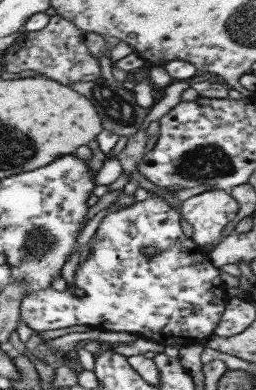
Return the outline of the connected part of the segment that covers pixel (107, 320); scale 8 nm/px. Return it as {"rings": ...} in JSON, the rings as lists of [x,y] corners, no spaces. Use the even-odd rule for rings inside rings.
{"rings":[[[150,193],[147,199],[105,214],[99,220],[92,239],[85,260],[74,272],[73,286],[66,286],[61,291],[49,287],[26,294],[19,306],[18,320],[25,322],[33,331],[86,325],[100,331],[130,332],[163,346],[203,343],[209,338],[225,309],[227,288],[205,251],[182,234],[177,210]],[[148,247],[156,249],[152,256],[144,256]],[[76,288],[83,291],[83,296],[72,294]]]}

